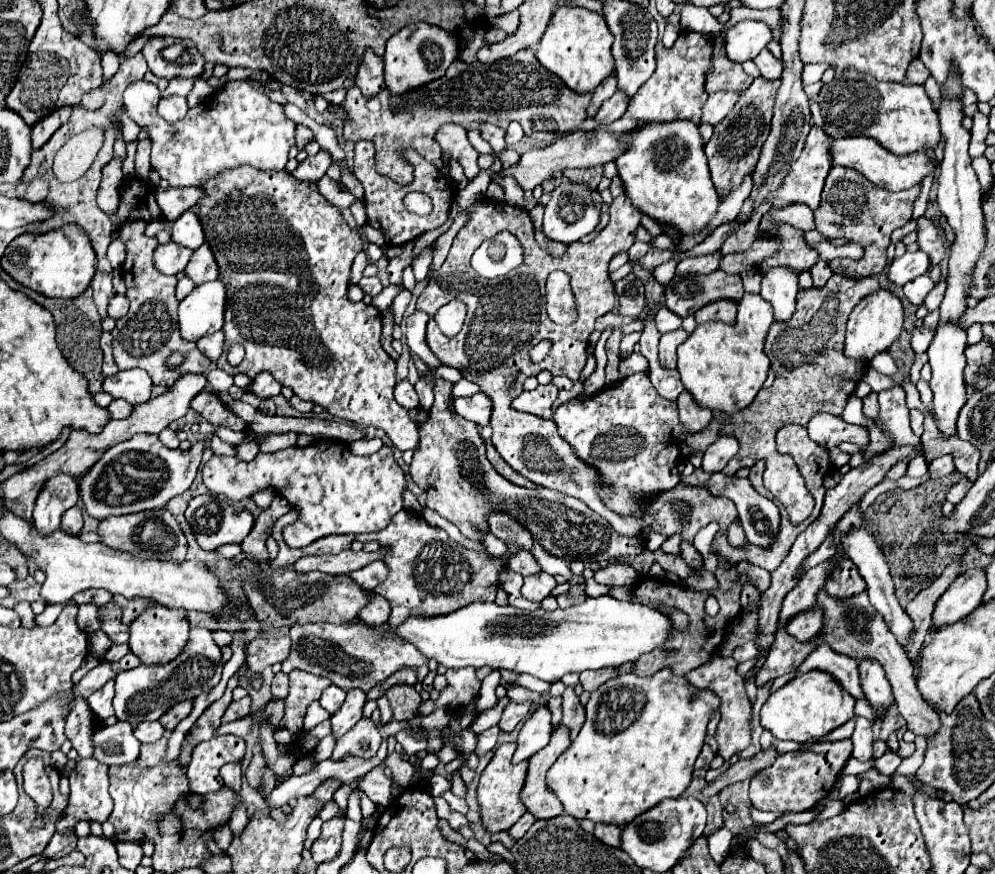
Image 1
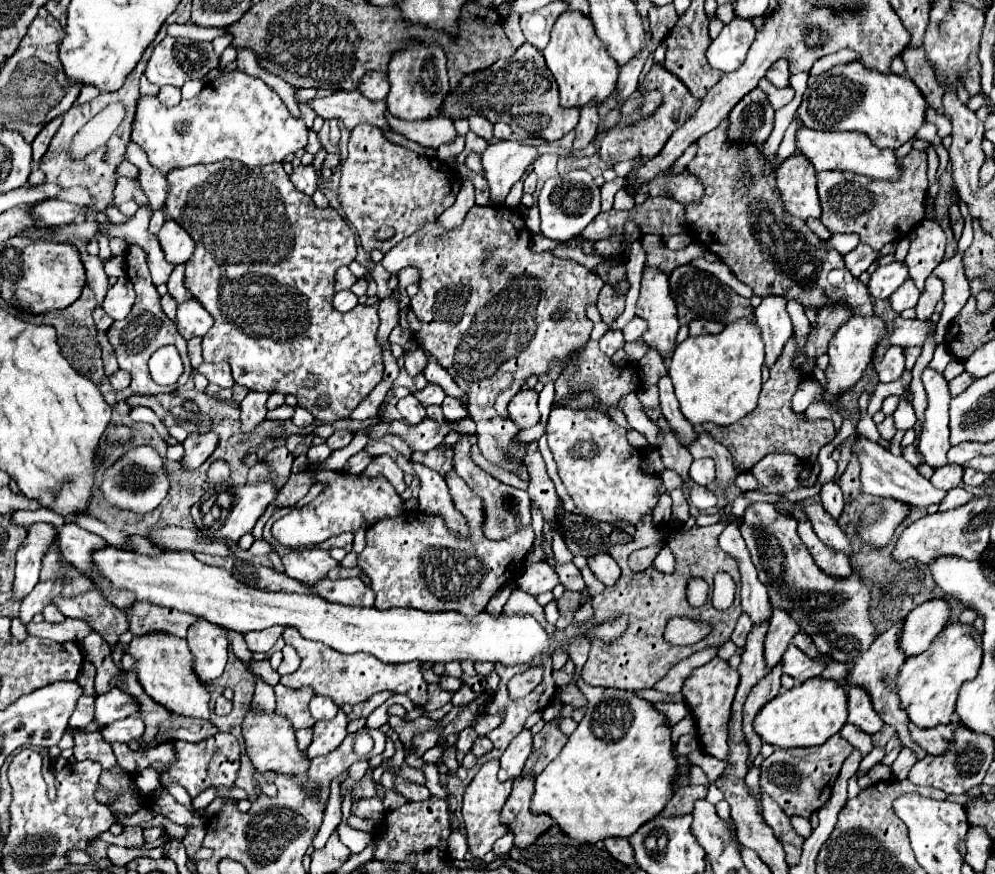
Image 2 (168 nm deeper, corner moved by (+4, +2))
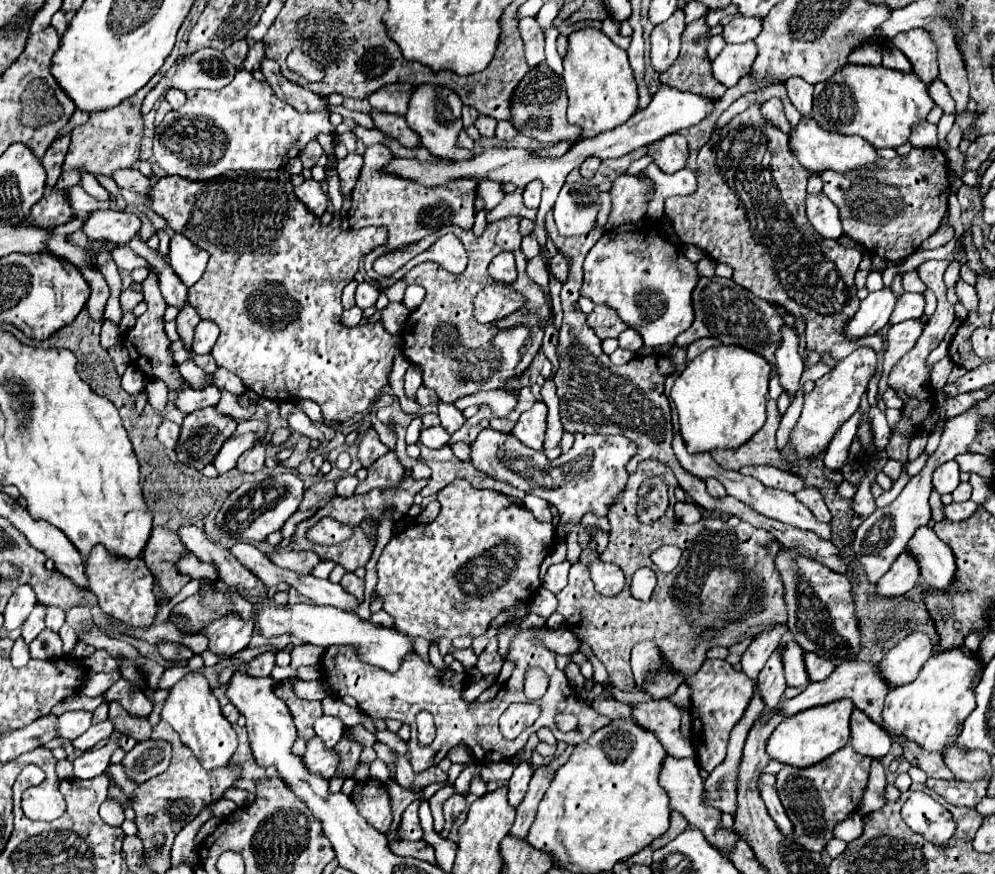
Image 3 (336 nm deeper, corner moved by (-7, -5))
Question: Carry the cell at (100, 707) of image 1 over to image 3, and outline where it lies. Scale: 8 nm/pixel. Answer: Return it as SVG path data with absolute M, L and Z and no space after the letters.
M75 710L75 712L65 712L59 718L59 736L67 738L67 740L75 740L79 738L83 732L87 732L87 728L93 724L93 712L85 712L85 710Z

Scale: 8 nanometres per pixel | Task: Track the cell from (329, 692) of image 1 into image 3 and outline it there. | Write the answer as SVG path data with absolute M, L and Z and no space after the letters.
M323 714L321 718L315 720L315 732L317 732L317 736L323 738L323 742L327 742L329 746L335 746L345 732L345 724L337 716Z

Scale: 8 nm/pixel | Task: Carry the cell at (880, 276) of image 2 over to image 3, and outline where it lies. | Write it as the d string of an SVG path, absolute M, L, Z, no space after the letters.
M881 288L877 292L871 292L859 306L857 314L847 324L845 334L849 338L861 338L865 334L879 332L887 322L891 312L897 306L899 296L891 288Z

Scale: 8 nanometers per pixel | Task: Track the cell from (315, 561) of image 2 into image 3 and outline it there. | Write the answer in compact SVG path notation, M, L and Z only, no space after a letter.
M283 550L283 552L273 552L269 558L279 566L293 570L301 576L307 576L313 572L313 568L321 562L321 558L315 552L293 552L293 550Z

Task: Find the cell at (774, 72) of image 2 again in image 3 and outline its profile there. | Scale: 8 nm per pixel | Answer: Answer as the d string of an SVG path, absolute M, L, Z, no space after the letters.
M797 76L787 78L785 80L785 86L787 86L787 94L789 94L793 106L801 114L809 114L811 112L811 106L813 106L813 86L807 84L807 82L803 82Z

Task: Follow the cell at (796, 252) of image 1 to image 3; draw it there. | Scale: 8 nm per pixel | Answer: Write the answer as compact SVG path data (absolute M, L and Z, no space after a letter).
M759 104L747 108L743 114L737 114L727 126L723 126L723 128L719 128L719 130L715 130L715 132L711 134L709 142L707 142L707 144L699 150L699 154L697 154L697 172L695 172L695 176L697 176L697 190L695 190L693 194L689 194L689 196L671 196L671 198L665 200L665 216L667 216L667 220L671 222L675 234L679 236L679 240L681 240L683 244L693 244L693 246L705 250L713 260L729 264L729 266L733 268L733 282L737 282L739 286L747 288L747 290L753 292L755 296L759 296L759 298L763 298L763 300L767 300L767 302L771 302L771 304L781 304L781 306L785 306L791 314L805 318L805 322L807 322L807 346L809 346L811 350L815 350L815 352L819 352L819 354L829 352L835 360L841 360L841 358L849 356L855 348L860 346L869 346L876 352L884 353L885 339L880 333L857 338L857 340L851 340L851 338L845 336L845 326L847 326L847 322L855 316L855 312L857 312L857 308L859 308L859 304L861 304L861 300L857 298L855 282L853 282L855 272L857 272L859 262L861 262L861 252L859 252L857 248L845 248L845 246L841 246L841 244L835 242L835 240L827 240L827 238L819 236L817 232L811 232L811 224L809 224L809 220L807 220L807 216L805 216L805 204L803 204L809 170L803 168L803 166L799 164L797 156L791 152L787 134L779 132L779 130L773 128L771 124L763 124L763 118L759 116Z

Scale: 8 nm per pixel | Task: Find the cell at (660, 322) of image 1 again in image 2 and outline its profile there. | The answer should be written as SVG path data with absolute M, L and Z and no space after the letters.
M634 317L634 319L622 329L626 341L636 341L636 339L640 339L644 331L646 331L646 321L642 321L640 317Z

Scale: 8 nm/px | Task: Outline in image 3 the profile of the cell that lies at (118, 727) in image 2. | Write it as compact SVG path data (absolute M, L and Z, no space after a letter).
M113 732L109 742L105 746L101 746L99 750L91 750L91 752L83 752L81 756L77 756L73 760L73 768L75 768L75 776L77 778L95 778L99 774L103 774L109 766L109 758L111 754L119 748L119 738L123 734L121 732Z

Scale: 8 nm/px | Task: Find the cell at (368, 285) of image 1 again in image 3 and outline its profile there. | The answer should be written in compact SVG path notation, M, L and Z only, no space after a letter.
M361 282L359 286L357 286L357 292L355 292L355 300L357 300L357 306L359 308L369 308L369 306L373 306L375 302L377 302L377 288L373 286L373 284L369 284L369 282Z

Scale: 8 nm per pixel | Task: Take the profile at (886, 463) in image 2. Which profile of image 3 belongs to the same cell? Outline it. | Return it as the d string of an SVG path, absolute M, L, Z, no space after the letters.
M965 500L965 502L951 502L943 508L945 518L947 520L965 520L967 516L971 516L971 512L975 512L977 504L973 500Z

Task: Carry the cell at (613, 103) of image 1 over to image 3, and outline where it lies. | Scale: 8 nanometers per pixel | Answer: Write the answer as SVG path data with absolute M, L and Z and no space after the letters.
M677 10L667 22L653 28L653 32L651 32L651 66L657 74L665 72L677 60L683 30L685 30L683 10Z

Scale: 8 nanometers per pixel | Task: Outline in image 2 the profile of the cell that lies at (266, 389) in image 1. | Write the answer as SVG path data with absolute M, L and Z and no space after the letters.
M250 391L240 403L240 431L244 435L252 433L266 419L266 413L268 413L266 399L268 399L268 393Z

